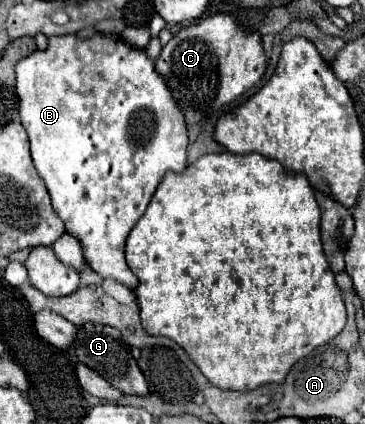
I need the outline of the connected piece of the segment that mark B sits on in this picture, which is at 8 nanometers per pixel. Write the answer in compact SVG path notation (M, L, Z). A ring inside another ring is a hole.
M96 32L90 38L78 38L76 34L66 34L66 36L50 36L46 50L36 50L36 52L32 52L30 56L26 56L24 60L20 60L16 64L16 92L18 92L18 100L20 100L20 110L18 110L20 122L26 128L28 138L32 138L32 150L30 150L32 152L32 160L34 160L34 166L36 166L40 178L44 180L44 184L46 184L46 188L48 188L48 192L52 196L54 212L66 224L66 232L80 242L82 252L84 252L84 258L86 258L88 266L96 274L100 274L100 276L112 276L118 282L122 282L124 286L128 286L130 290L134 290L138 286L138 278L132 274L132 270L128 268L128 264L124 260L124 242L126 242L130 230L134 228L134 224L142 218L142 214L144 214L150 198L154 196L160 180L164 178L164 174L168 170L172 170L172 172L184 172L186 166L188 166L188 162L186 162L188 126L184 124L184 112L180 112L180 108L176 108L176 100L172 100L172 92L168 92L168 86L166 86L164 76L160 76L156 72L154 60L146 54L146 50L132 48L118 34L102 34L102 32ZM142 112L146 112L146 122L156 122L154 124L154 132L148 134L148 138L144 138L138 132L138 126L136 124L132 124L132 128L130 128L132 116L134 114L142 114Z

